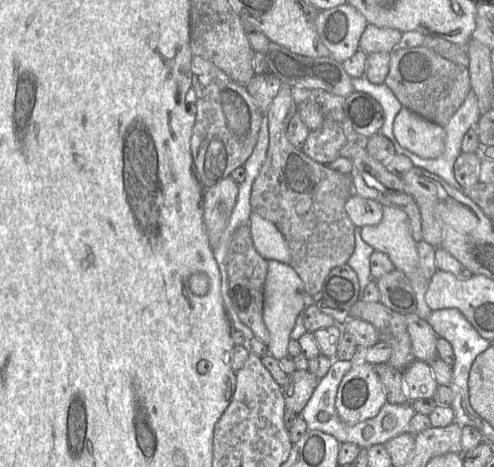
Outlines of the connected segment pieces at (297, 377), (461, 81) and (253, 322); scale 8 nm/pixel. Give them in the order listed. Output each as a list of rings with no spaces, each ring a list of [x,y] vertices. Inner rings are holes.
[[[296,370],[289,375],[288,383],[282,387],[286,409],[297,415],[311,398],[319,379],[307,370]]]
[[[425,46],[394,49],[385,84],[404,107],[442,127],[446,126],[471,90],[467,67],[456,64]]]
[[[249,224],[239,226],[233,233],[226,254],[228,293],[234,311],[248,326],[255,337],[268,346],[270,335],[263,321],[264,283],[267,277],[268,261],[255,249]]]

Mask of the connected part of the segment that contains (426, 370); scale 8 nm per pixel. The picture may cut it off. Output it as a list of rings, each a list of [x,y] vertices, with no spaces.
[[[418,359],[403,370],[403,380],[410,402],[420,398],[433,398],[438,387],[429,363]]]

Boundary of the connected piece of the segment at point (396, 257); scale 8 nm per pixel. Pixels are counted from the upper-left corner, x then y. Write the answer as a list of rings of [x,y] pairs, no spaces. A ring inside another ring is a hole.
[[[383,206],[382,220],[375,226],[364,226],[360,228],[360,235],[363,241],[369,244],[376,251],[386,254],[395,269],[405,274],[416,296],[416,313],[427,320],[432,310],[425,302],[425,293],[428,288],[427,280],[419,266],[419,256],[417,251],[417,242],[413,240],[410,230],[410,222],[407,214],[399,208],[392,206]]]

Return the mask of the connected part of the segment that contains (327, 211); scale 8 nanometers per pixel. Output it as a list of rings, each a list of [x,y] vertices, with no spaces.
[[[282,83],[278,94],[264,113],[268,117],[269,146],[265,162],[252,185],[250,205],[253,213],[274,223],[282,233],[290,252],[290,265],[303,281],[304,290],[313,296],[321,292],[328,273],[334,267],[347,263],[352,255],[355,247],[355,225],[344,207],[350,196],[349,190],[340,189],[340,182],[345,174],[340,174],[327,165],[314,161],[301,148],[293,146],[287,138],[289,122],[297,112],[297,104],[291,90],[291,86]]]

